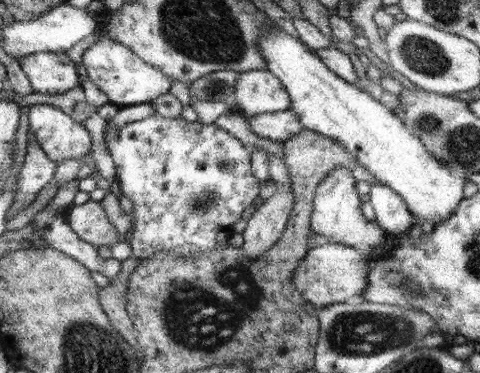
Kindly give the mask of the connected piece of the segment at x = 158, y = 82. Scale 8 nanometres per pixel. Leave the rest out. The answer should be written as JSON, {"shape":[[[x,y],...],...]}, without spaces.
{"shape":[[[103,37],[83,52],[82,60],[88,72],[88,78],[105,92],[108,103],[118,108],[151,103],[161,94],[169,93],[172,82],[170,78],[151,63],[145,62],[131,47]]]}

